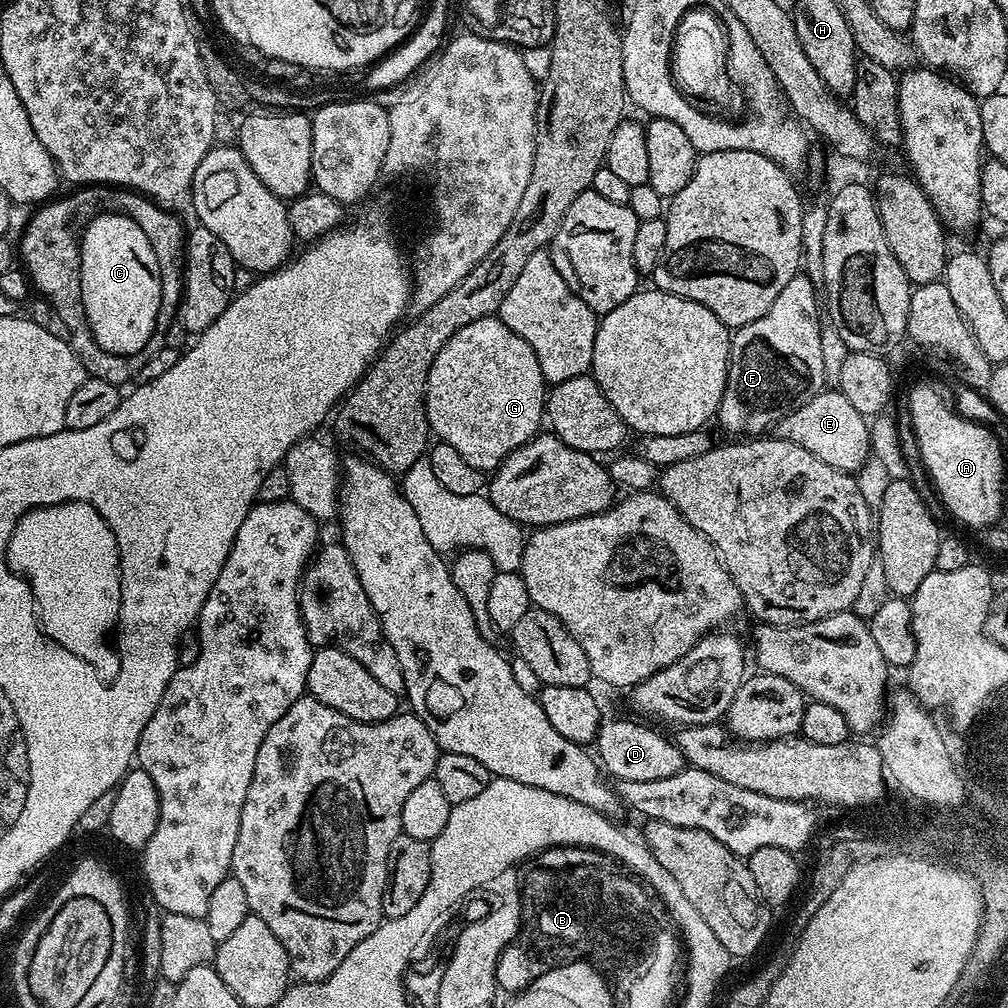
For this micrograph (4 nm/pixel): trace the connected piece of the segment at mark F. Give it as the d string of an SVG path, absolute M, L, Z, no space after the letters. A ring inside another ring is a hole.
M798 274L786 282L786 287L774 298L774 303L762 318L746 326L735 329L730 336L730 355L728 357L728 385L724 387L718 421L732 438L760 438L767 430L775 429L776 423L786 414L798 410L810 398L825 391L822 362L822 304L816 301L818 288L805 274Z

